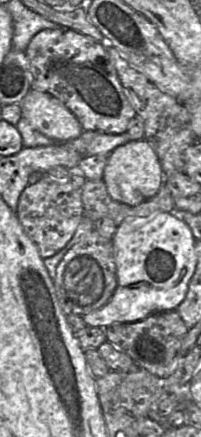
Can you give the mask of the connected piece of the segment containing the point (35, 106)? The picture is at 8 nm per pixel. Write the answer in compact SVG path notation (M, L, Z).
M30 89L19 105L22 117L35 130L55 142L71 141L83 132L76 116L49 93Z

